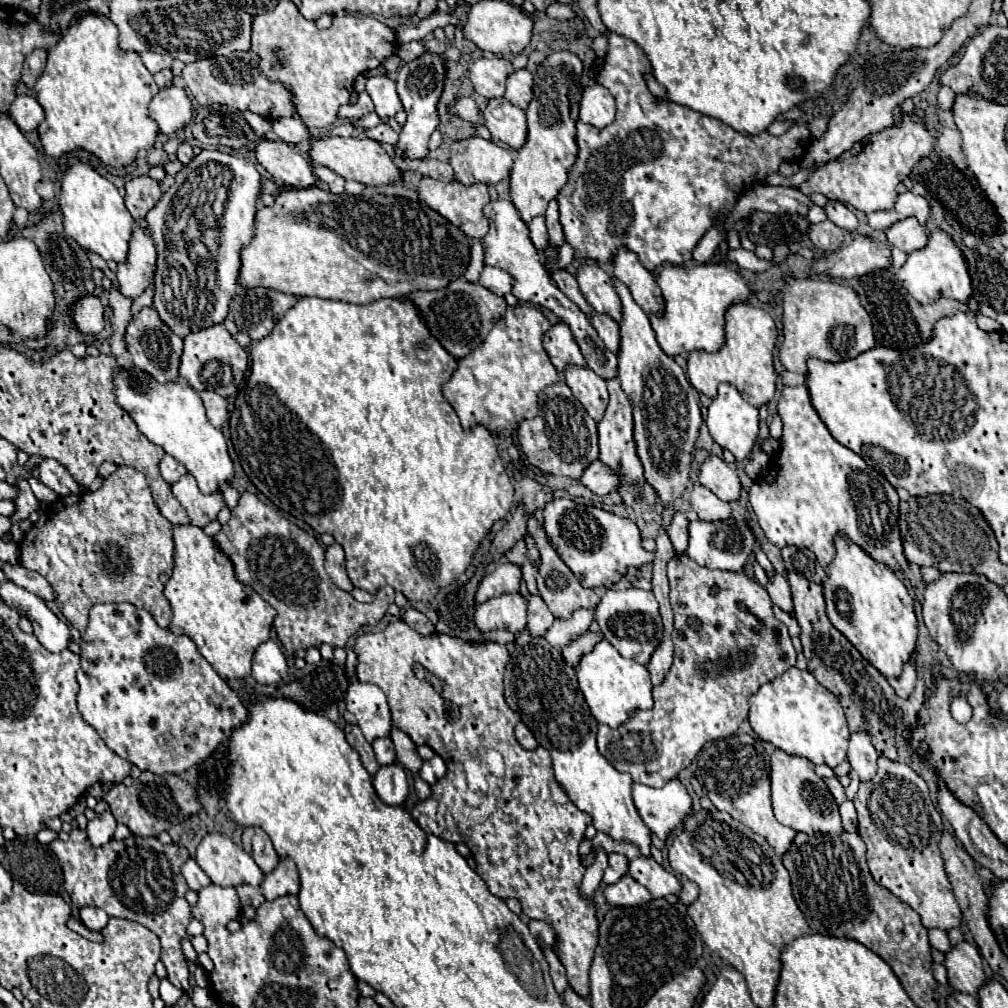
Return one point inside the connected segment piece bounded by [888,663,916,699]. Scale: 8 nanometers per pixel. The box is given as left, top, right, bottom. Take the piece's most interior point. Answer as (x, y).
(904, 686)

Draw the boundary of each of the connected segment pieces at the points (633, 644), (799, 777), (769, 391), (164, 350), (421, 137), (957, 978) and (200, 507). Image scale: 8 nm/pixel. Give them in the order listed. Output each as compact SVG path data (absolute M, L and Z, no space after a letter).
M608 589L598 607L596 607L596 621L600 625L600 631L604 633L606 641L612 643L618 653L626 659L634 659L640 665L648 665L652 653L656 651L656 647L662 641L664 635L664 627L660 621L658 627L658 601L652 595L652 591L644 591L644 589L624 589L624 591L612 591Z
M774 749L770 757L770 779L772 779L772 807L776 819L792 827L794 831L802 831L806 835L812 833L830 833L830 835L840 835L842 829L842 819L838 813L838 805L828 791L826 783L814 773L814 765L796 755L788 755L782 749Z
M734 303L726 311L726 345L716 353L692 351L688 357L688 379L698 393L716 397L720 383L734 385L740 395L754 407L762 407L774 399L776 393L776 371L774 371L774 349L778 331L772 315L750 303Z
M154 307L142 309L138 317L130 321L126 329L126 349L130 351L134 365L154 377L158 383L176 383L180 379L178 367L182 355L182 339L174 335L168 327L164 327L164 323L160 323L160 317L156 315Z
M424 53L422 57L406 63L398 71L398 95L404 103L404 111L408 115L408 121L402 125L398 147L410 157L410 159L424 159L428 155L428 139L432 131L438 127L438 111L436 103L442 93L442 79L444 79L444 59L436 53Z
M960 943L946 955L946 971L948 971L948 983L954 991L962 991L968 995L974 995L980 991L982 985L986 985L986 975L982 969L982 957L978 949L970 943Z
M190 473L182 475L176 483L172 483L172 495L186 509L190 523L196 527L204 527L210 521L214 521L218 511L224 507L222 493L216 493L216 495L200 493L196 479L192 479Z

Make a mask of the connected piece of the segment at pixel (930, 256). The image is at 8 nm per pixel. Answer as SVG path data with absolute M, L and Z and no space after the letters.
M934 231L924 249L912 251L904 267L898 269L896 277L908 289L908 293L922 305L934 303L938 297L966 301L972 295L972 281L970 281L962 251L956 247L952 237L944 231Z

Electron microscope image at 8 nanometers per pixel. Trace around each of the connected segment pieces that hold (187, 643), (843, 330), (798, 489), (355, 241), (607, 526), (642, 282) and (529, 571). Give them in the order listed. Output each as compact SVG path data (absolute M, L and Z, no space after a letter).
M106 603L106 605L94 605L90 607L90 623L82 635L82 641L80 641L80 647L82 647L82 663L80 663L80 671L76 675L78 679L78 685L80 685L80 691L78 691L78 711L82 713L84 721L90 723L98 735L104 739L104 743L114 751L118 753L120 757L128 759L130 763L138 765L142 771L152 771L152 773L182 773L186 771L188 767L196 765L196 763L202 763L218 745L222 745L236 727L240 727L246 719L248 719L248 709L242 705L240 697L236 691L232 691L228 687L228 683L212 669L212 665L198 653L194 641L186 635L172 635L168 629L162 629L158 627L158 623L152 619L152 615L148 615L148 611L144 609L138 609L130 603Z
M790 279L782 293L784 305L784 343L780 347L780 361L788 371L808 373L806 361L810 357L840 363L854 359L876 345L872 321L860 305L856 291L842 287L836 281L822 279Z
M806 385L798 387L784 387L782 397L778 401L778 415L784 425L782 433L782 449L776 455L770 473L766 479L758 481L750 489L750 503L752 509L758 517L758 523L762 531L766 533L768 541L774 543L776 547L784 545L794 545L794 547L806 547L810 549L818 563L822 567L830 565L834 559L834 537L838 533L844 533L852 543L856 543L862 551L866 551L872 559L878 563L886 565L892 571L906 571L908 569L908 559L904 557L904 547L902 547L902 537L898 529L898 495L896 489L872 467L866 465L866 461L838 443L820 415L816 413L810 393Z
M320 187L284 189L274 207L256 211L254 239L242 251L240 283L246 287L272 287L296 297L372 303L384 297L406 297L414 291L444 289L464 275L468 263L470 239L422 201L388 195L334 195Z
M552 499L546 503L544 531L576 579L590 589L612 587L626 575L628 567L640 567L655 559L653 553L642 547L642 537L634 521L572 499Z
M620 249L614 257L614 277L624 283L634 301L652 315L660 315L664 309L664 299L662 299L662 291L656 285L656 279L652 277L650 271L646 271L642 267L642 263L638 261L638 257L628 251L628 249Z
M528 561L522 566L522 575L525 579L527 590L530 594L538 594L536 576L538 574L538 567L534 563Z

